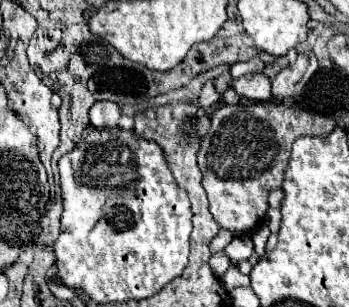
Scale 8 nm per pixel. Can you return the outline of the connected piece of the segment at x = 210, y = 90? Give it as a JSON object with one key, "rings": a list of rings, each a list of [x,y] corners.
{"rings":[[[208,81],[208,83],[204,83],[204,87],[202,87],[202,91],[200,91],[200,99],[198,99],[198,105],[200,105],[202,109],[208,109],[210,105],[218,103],[220,99],[222,99],[222,95],[220,95],[220,93],[216,93],[216,89],[214,89],[212,81]]]}

